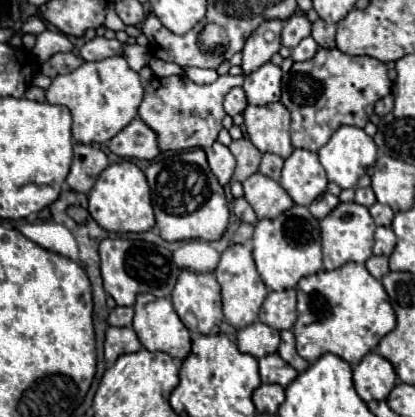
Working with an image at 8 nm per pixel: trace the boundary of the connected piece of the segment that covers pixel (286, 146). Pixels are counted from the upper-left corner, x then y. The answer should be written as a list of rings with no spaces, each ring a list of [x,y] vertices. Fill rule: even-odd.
[[[269,103],[269,105],[263,105],[263,107],[247,105],[247,109],[243,111],[243,117],[245,117],[247,135],[261,153],[277,153],[283,159],[293,153],[293,145],[289,141],[289,123],[291,123],[291,119],[287,115],[287,109],[281,103]]]

